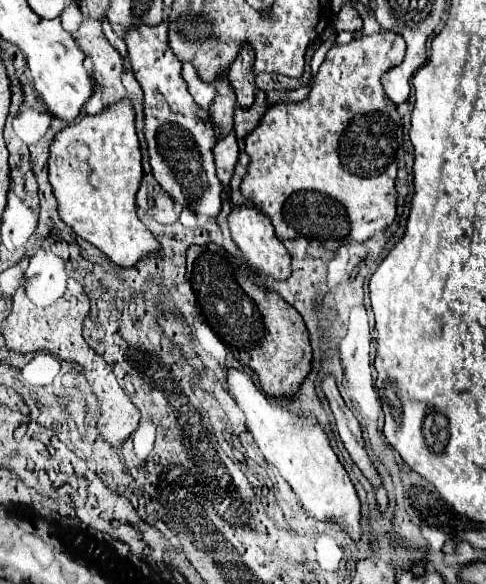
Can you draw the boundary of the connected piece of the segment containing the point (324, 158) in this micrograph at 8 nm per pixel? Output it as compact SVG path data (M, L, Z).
M380 31L376 35L370 37L362 37L362 39L352 39L348 45L334 45L328 53L326 59L318 71L318 77L314 77L312 81L312 89L310 95L304 101L298 103L276 103L272 105L262 121L258 123L258 127L246 137L246 153L250 155L250 169L246 173L246 177L242 179L240 185L240 193L250 199L258 211L262 211L274 225L276 229L276 237L280 241L286 239L298 239L298 237L306 237L308 241L318 241L324 249L328 251L336 251L338 247L352 243L352 241L368 241L376 231L382 231L384 227L388 227L394 217L396 217L396 189L394 189L394 179L396 179L396 151L400 147L402 141L402 123L400 123L400 115L396 111L396 105L392 105L392 101L388 101L388 95L384 93L384 89L380 89L380 77L392 69L394 65L400 65L400 61L404 59L406 53L406 43L400 35L390 33L390 31Z

